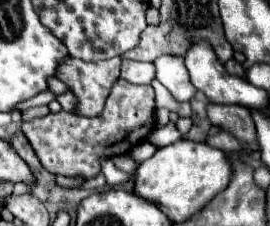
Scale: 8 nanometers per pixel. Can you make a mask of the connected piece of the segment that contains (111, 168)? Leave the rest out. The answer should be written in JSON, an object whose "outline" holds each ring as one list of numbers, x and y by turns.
{"outline":[[100,158,100,163,102,167,102,173,106,178,106,183,108,186,113,187,115,185,121,184,124,181,133,178,133,174,127,174,119,170,110,158]]}

